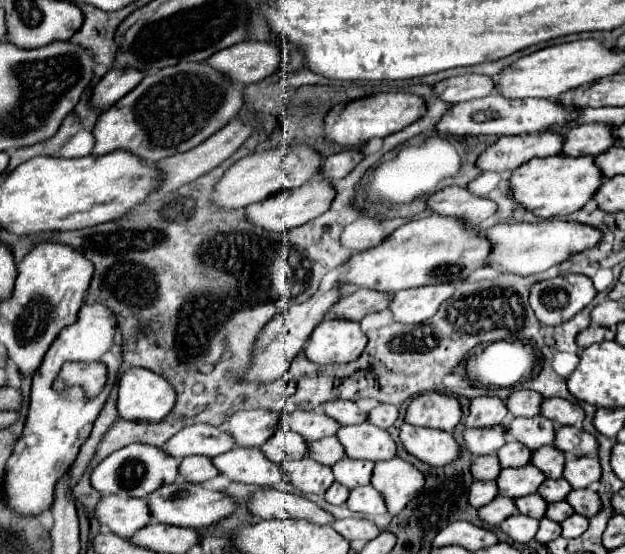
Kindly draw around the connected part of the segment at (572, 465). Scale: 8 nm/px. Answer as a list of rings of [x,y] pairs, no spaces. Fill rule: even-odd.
[[[584,456],[584,458],[570,458],[564,466],[562,474],[572,488],[588,488],[590,484],[598,482],[602,478],[600,460],[596,456]]]

